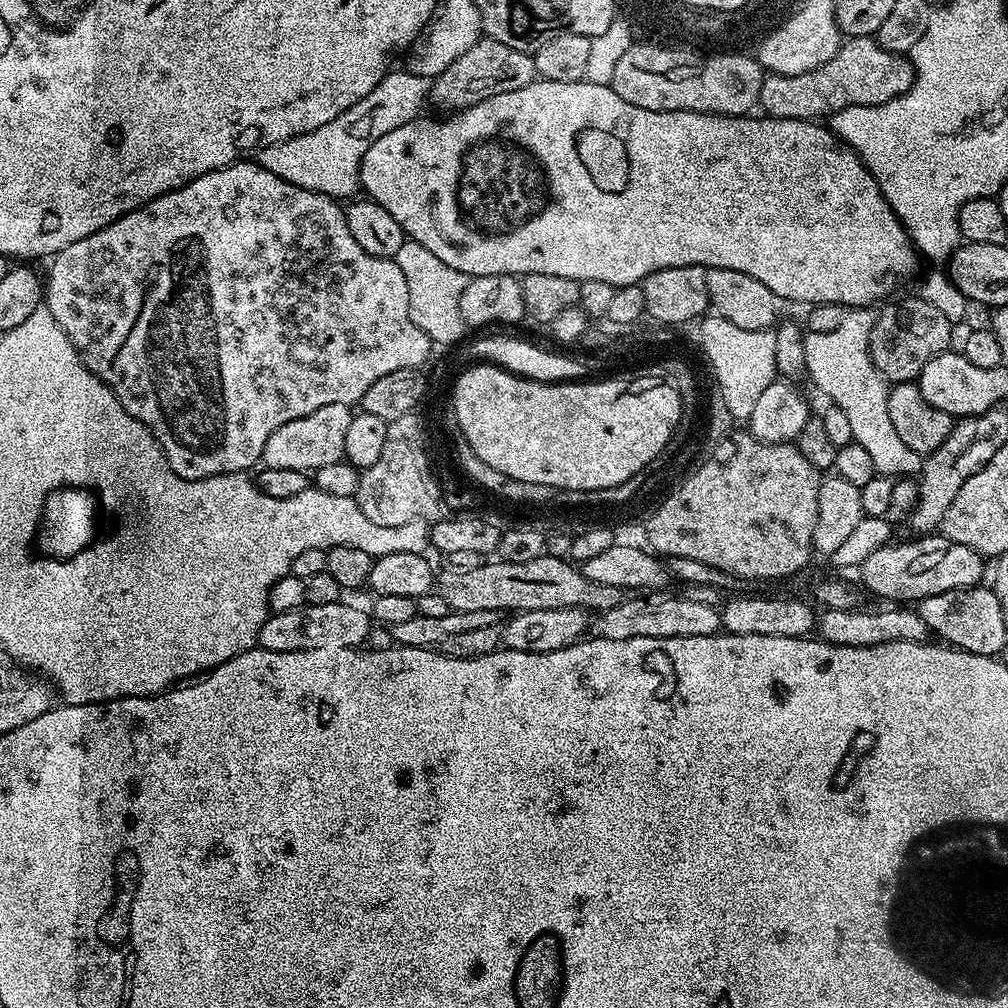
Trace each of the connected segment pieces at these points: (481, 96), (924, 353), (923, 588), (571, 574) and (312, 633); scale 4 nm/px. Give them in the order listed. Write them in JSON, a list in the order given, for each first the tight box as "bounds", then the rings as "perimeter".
[{"bounds":[430,38,537,114],"perimeter":[[[482,38],[462,54],[442,74],[438,74],[430,84],[430,100],[434,105],[445,108],[451,114],[461,108],[469,108],[494,94],[502,94],[510,90],[522,90],[522,86],[531,84],[537,79],[534,55],[531,52],[514,50],[503,42]]]},{"bounds":[868,294,954,385],"perimeter":[[[913,294],[909,300],[902,301],[901,304],[887,304],[885,303],[879,309],[870,334],[868,353],[872,359],[871,365],[877,368],[884,375],[884,379],[893,385],[915,381],[920,371],[926,366],[926,362],[930,362],[930,358],[934,358],[940,352],[949,351],[951,344],[948,343],[952,340],[954,325],[946,318],[946,314],[942,314],[942,310],[938,310],[938,306],[934,306],[929,300],[916,294]]]},{"bounds":[858,534,985,602],"perimeter":[[[924,534],[905,544],[889,542],[883,544],[858,569],[859,583],[869,588],[884,602],[918,602],[930,598],[930,594],[942,594],[955,588],[974,588],[984,576],[985,557],[980,556],[970,546],[955,544],[943,534]]]},{"bounds":[438,555,630,614],"perimeter":[[[543,555],[530,562],[506,562],[497,559],[496,564],[480,562],[477,568],[465,572],[443,572],[438,576],[438,591],[453,610],[490,610],[497,614],[515,614],[530,610],[558,610],[559,608],[582,608],[599,614],[626,602],[630,598],[627,588],[602,586],[602,582],[590,582],[575,563],[567,559]]]},{"bounds":[259,602,374,652],"perimeter":[[[341,602],[330,606],[314,606],[308,604],[298,610],[286,610],[285,612],[273,612],[269,615],[268,621],[262,626],[259,647],[275,652],[303,652],[304,649],[310,650],[342,650],[343,648],[359,648],[365,643],[364,639],[371,634],[374,629],[373,621],[369,613],[360,608],[355,608],[352,604]]]}]

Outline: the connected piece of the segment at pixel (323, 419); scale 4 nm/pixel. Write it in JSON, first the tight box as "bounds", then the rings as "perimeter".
{"bounds":[263,404,353,474],"perimeter":[[[346,404],[322,406],[322,410],[306,414],[306,418],[294,418],[294,422],[278,426],[278,430],[274,430],[270,438],[266,438],[263,467],[274,470],[302,470],[314,474],[322,466],[330,466],[344,459],[346,430],[350,427],[353,415],[353,409]]]}

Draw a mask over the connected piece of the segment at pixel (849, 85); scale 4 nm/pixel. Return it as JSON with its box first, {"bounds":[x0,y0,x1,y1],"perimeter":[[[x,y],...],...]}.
{"bounds":[759,36,916,122],"perimeter":[[[871,36],[848,38],[843,41],[838,50],[838,54],[834,54],[834,58],[830,58],[830,62],[826,62],[822,66],[818,66],[814,70],[806,70],[806,74],[778,74],[773,76],[771,74],[765,75],[762,82],[762,90],[760,91],[759,107],[765,108],[767,115],[774,120],[810,120],[813,122],[819,121],[821,118],[831,118],[838,110],[846,110],[846,106],[878,106],[890,102],[894,98],[898,98],[910,90],[910,86],[916,80],[916,71],[912,65],[911,59],[907,55],[900,55],[898,53],[888,53],[879,45],[878,41]]]}

